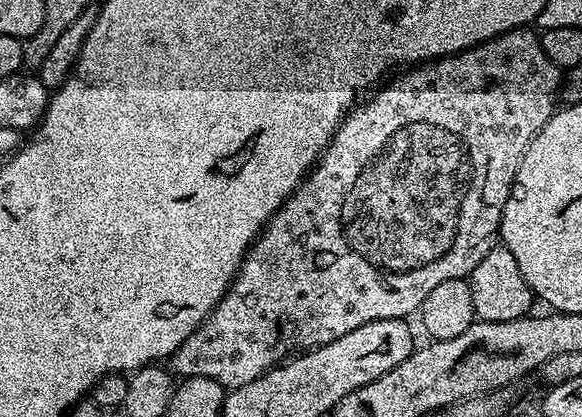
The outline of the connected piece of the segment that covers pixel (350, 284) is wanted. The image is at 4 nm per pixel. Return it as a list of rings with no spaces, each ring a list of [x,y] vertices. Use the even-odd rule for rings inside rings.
[[[531,28],[511,29],[509,33],[498,35],[494,39],[482,42],[481,45],[476,45],[472,49],[463,49],[460,53],[453,53],[451,57],[441,57],[431,63],[421,63],[415,67],[409,68],[401,77],[396,77],[388,86],[377,88],[369,101],[361,100],[359,103],[352,106],[344,115],[343,121],[336,129],[335,135],[332,137],[332,142],[324,148],[324,153],[320,160],[312,166],[308,176],[300,182],[300,186],[295,189],[289,197],[287,197],[280,205],[280,209],[271,217],[268,224],[260,236],[252,242],[252,246],[248,248],[248,252],[244,254],[244,261],[240,268],[236,271],[236,278],[232,280],[232,285],[224,293],[224,297],[210,311],[208,318],[196,328],[188,338],[176,348],[175,353],[170,358],[170,365],[173,370],[181,378],[185,377],[205,377],[206,379],[214,379],[219,385],[223,385],[225,390],[231,391],[242,387],[246,383],[250,383],[254,379],[258,379],[263,373],[276,368],[277,364],[283,362],[289,355],[295,354],[297,351],[307,351],[316,349],[320,345],[329,345],[334,343],[334,339],[342,339],[342,335],[350,335],[350,331],[354,331],[354,327],[362,327],[362,323],[370,323],[378,319],[408,319],[419,310],[421,303],[426,299],[426,295],[430,295],[430,291],[434,291],[434,287],[438,287],[438,283],[446,283],[446,279],[458,279],[459,277],[467,278],[474,271],[474,267],[478,267],[478,263],[482,263],[482,255],[486,255],[486,251],[490,251],[494,244],[493,238],[497,236],[500,220],[502,219],[502,211],[506,207],[506,199],[512,190],[512,184],[516,181],[516,172],[522,163],[522,155],[526,155],[526,147],[530,147],[530,143],[534,139],[534,135],[538,135],[538,131],[551,119],[552,114],[558,108],[558,94],[562,89],[562,71],[550,59],[546,59],[546,51],[542,51],[540,46],[540,38]]]

